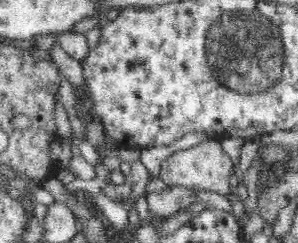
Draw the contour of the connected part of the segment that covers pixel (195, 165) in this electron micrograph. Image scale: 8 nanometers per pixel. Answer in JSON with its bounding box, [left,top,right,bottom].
[160,138,232,195]

